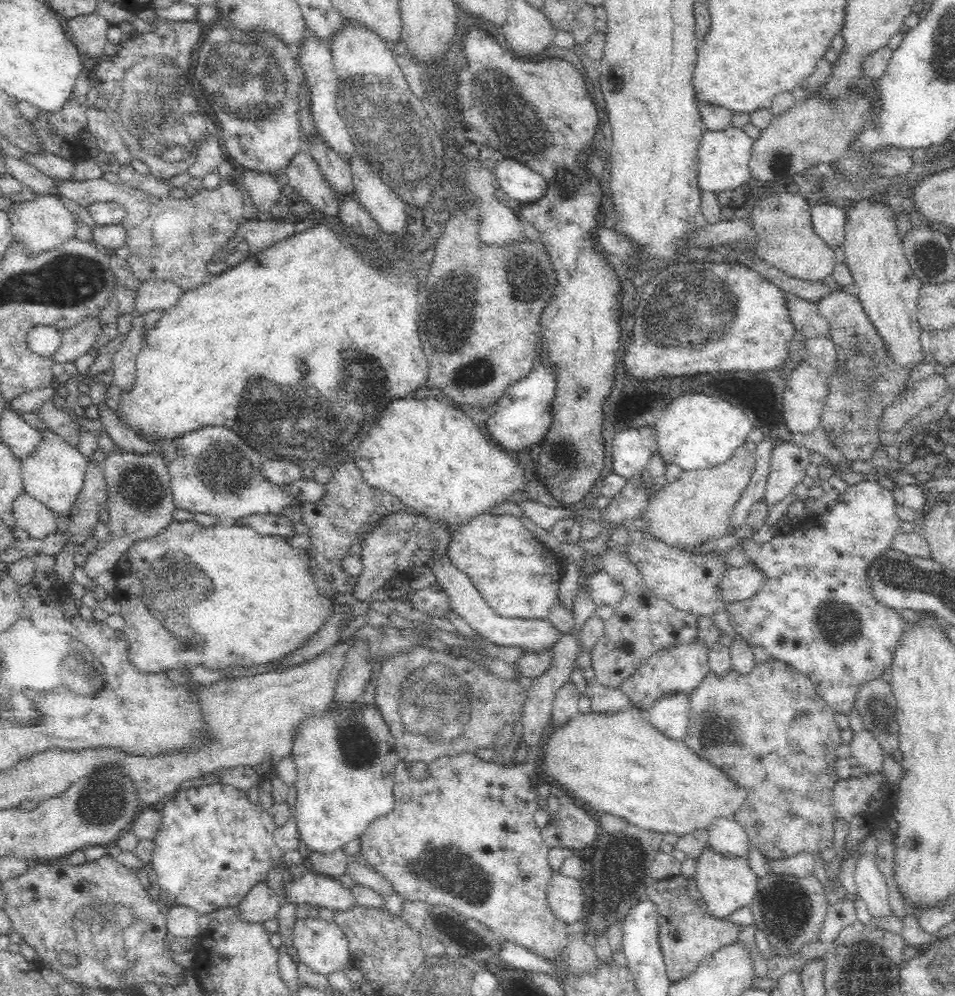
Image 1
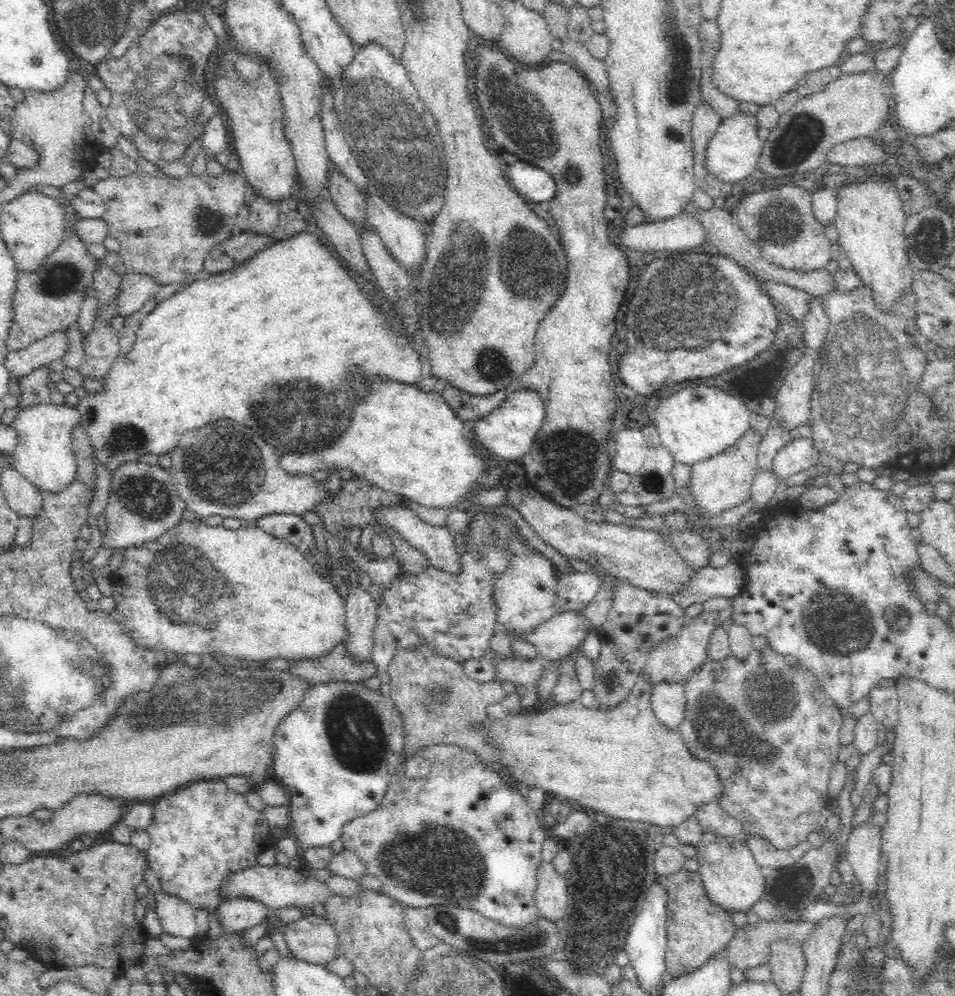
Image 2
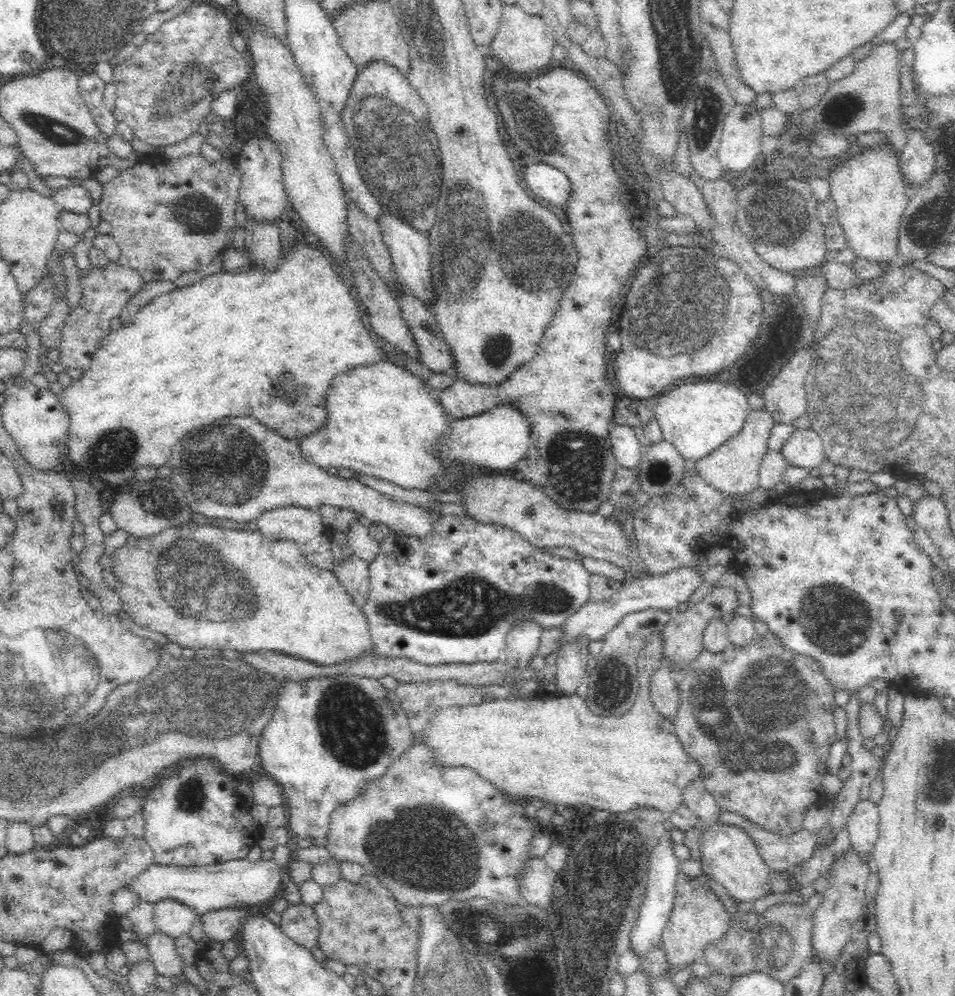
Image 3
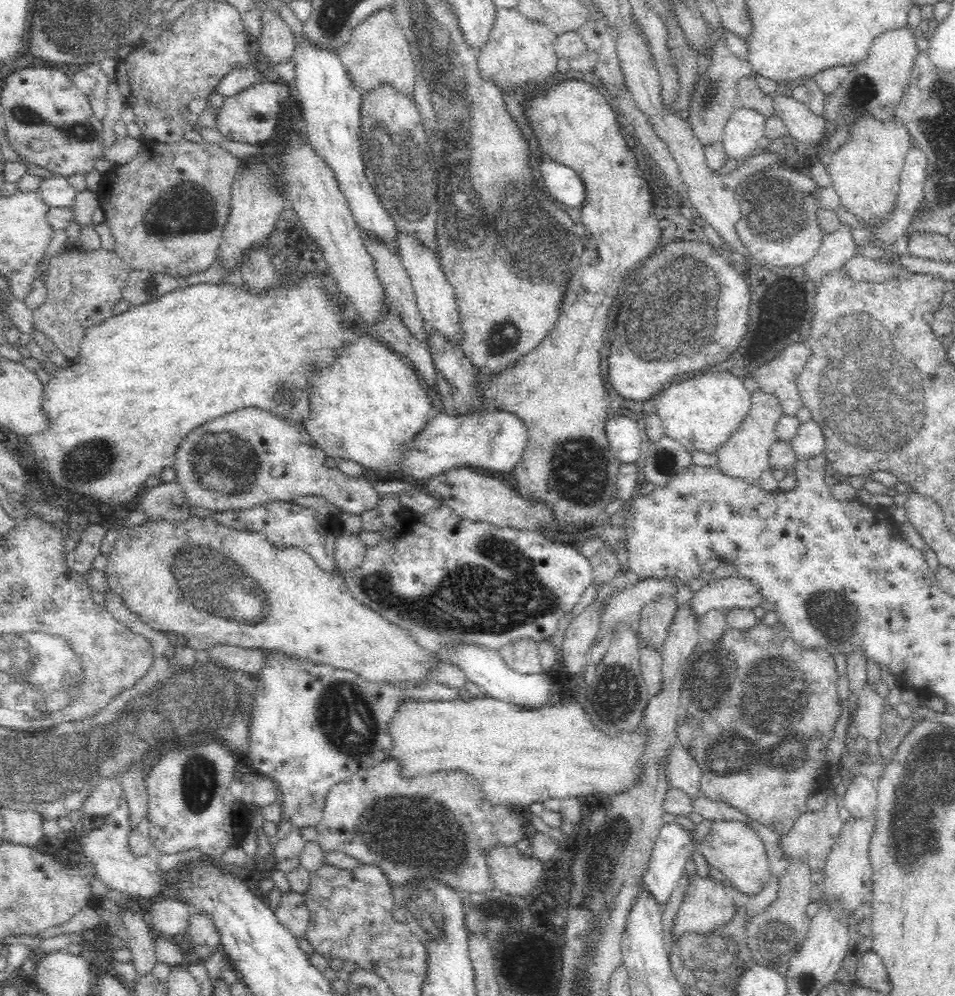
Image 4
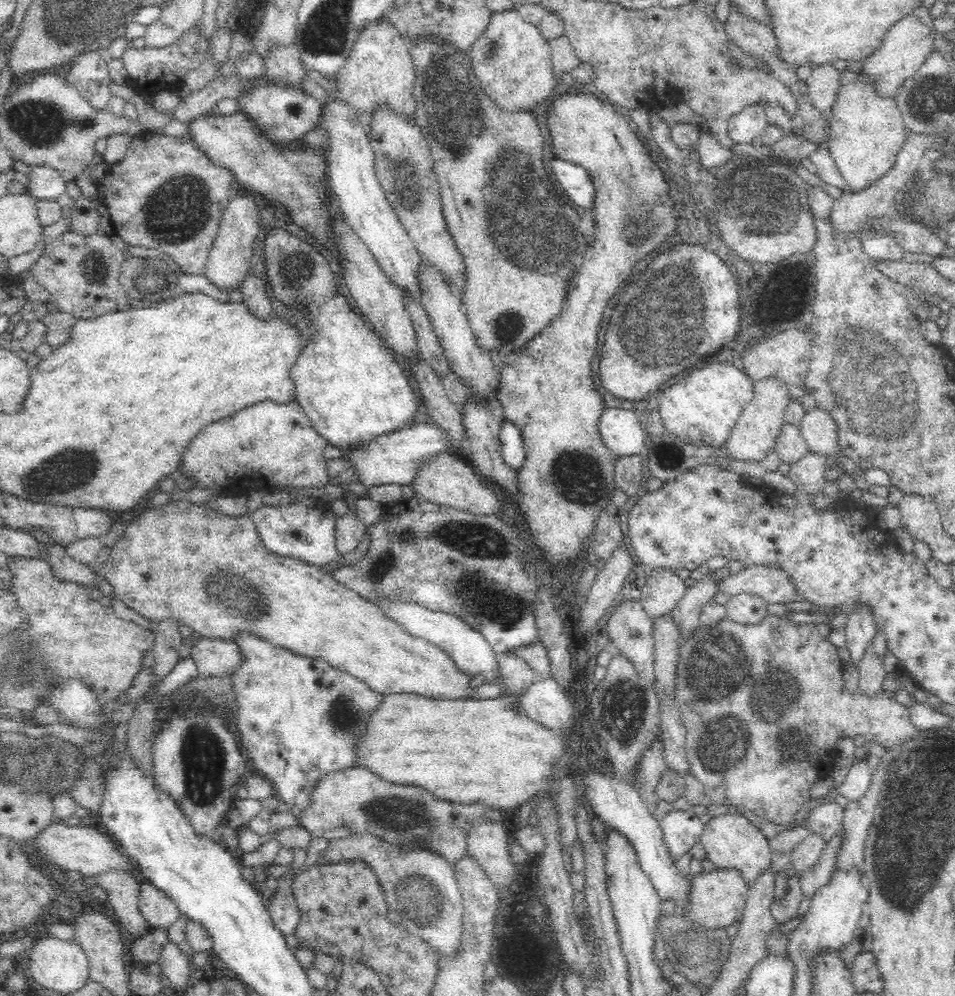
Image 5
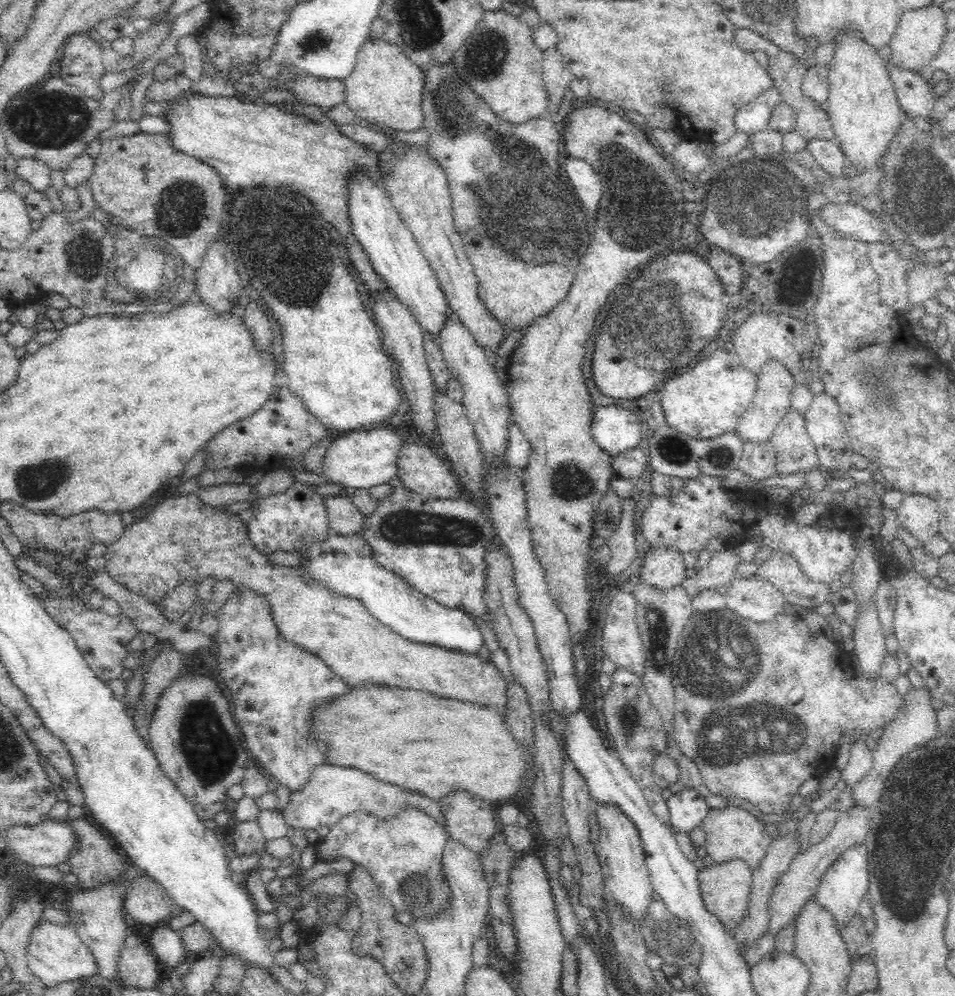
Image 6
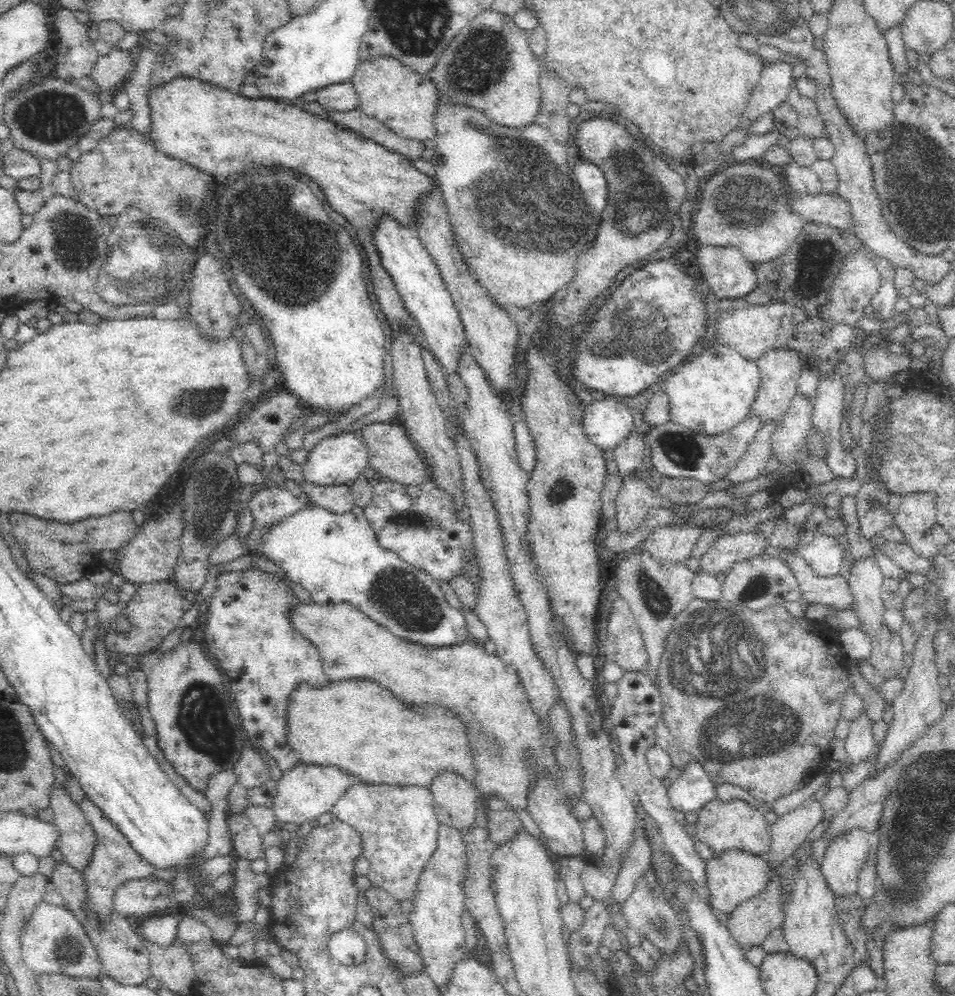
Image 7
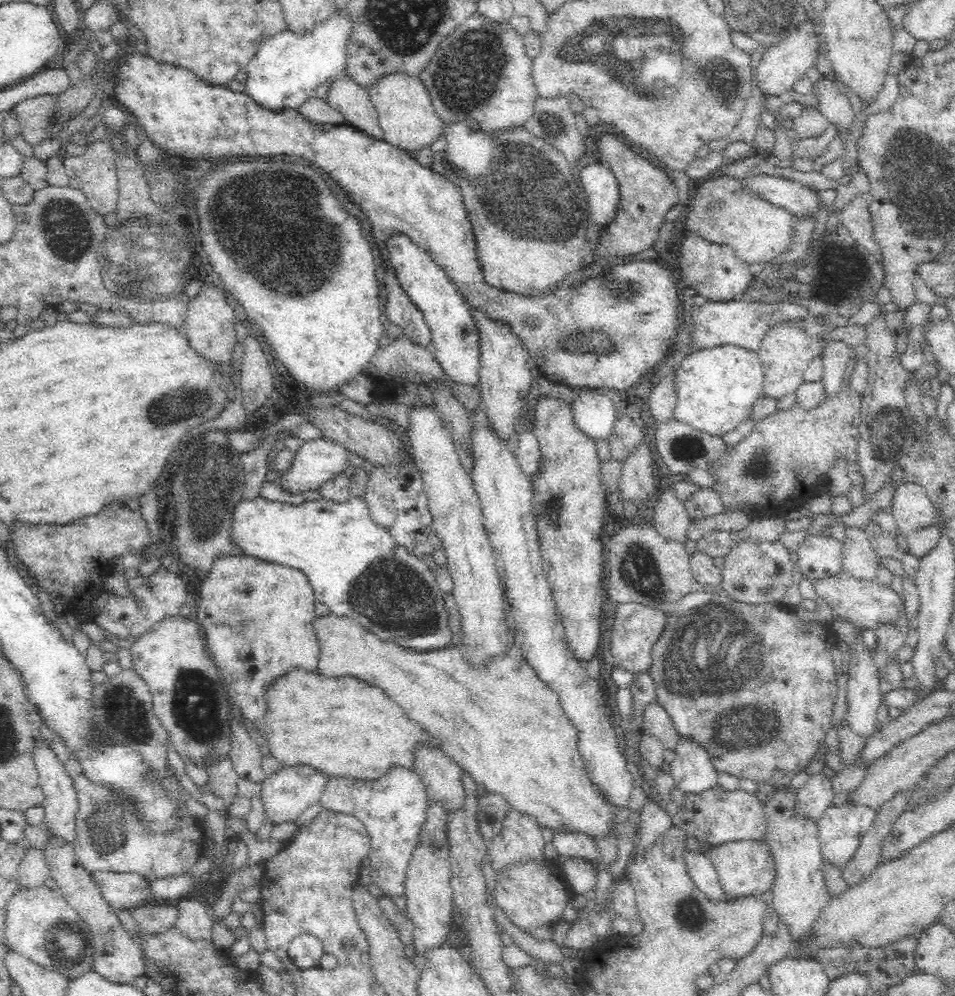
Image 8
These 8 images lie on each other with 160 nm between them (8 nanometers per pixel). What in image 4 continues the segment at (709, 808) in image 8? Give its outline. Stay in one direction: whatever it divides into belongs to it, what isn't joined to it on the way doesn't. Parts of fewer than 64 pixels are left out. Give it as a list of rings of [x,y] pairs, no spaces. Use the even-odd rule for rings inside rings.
[[[716,820],[700,838],[698,851],[709,866],[722,872],[723,876],[732,881],[744,894],[755,895],[769,883],[771,870],[765,844],[744,821]]]

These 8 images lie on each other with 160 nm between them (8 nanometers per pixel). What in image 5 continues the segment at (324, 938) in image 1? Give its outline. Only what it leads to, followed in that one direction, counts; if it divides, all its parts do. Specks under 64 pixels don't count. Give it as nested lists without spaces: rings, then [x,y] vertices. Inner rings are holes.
[[[290,870],[278,876],[275,897],[266,903],[272,925],[284,936],[292,934],[294,926],[298,924],[298,907],[294,904],[294,898],[288,893],[295,876]]]

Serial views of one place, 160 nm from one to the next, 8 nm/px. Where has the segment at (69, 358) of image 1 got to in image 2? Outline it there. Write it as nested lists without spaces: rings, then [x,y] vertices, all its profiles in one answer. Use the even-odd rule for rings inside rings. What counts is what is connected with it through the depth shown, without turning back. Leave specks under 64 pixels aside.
[[[56,331],[44,338],[39,338],[28,347],[9,351],[2,368],[6,369],[8,378],[19,381],[36,368],[59,360],[66,352],[66,348],[65,331]]]

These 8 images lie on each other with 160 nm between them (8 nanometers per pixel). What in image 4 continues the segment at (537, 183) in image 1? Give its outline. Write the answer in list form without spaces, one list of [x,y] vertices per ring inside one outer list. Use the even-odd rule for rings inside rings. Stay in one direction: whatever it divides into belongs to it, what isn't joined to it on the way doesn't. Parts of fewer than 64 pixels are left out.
[[[544,154],[542,162],[542,183],[553,198],[564,202],[570,208],[581,208],[586,200],[585,182],[580,174],[570,166],[554,162]]]

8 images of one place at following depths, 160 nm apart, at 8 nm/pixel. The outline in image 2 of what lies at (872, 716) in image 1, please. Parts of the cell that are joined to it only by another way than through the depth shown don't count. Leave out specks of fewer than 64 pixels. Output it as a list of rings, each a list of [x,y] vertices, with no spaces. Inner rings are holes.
[[[880,684],[869,693],[870,709],[880,724],[895,728],[899,724],[900,698],[893,684]]]

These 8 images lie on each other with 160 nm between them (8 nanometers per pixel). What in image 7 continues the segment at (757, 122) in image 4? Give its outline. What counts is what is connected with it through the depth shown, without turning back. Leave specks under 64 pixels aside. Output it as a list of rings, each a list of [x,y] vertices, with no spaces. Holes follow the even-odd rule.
[[[777,61],[764,63],[753,88],[745,114],[759,118],[787,100],[790,87],[794,84],[794,63]]]

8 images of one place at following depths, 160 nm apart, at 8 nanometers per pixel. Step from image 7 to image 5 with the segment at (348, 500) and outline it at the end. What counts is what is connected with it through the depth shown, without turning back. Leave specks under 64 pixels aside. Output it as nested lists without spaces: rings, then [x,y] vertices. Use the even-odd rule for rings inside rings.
[[[348,510],[346,514],[335,515],[335,546],[339,553],[349,553],[355,549],[364,536],[365,522],[356,512]]]

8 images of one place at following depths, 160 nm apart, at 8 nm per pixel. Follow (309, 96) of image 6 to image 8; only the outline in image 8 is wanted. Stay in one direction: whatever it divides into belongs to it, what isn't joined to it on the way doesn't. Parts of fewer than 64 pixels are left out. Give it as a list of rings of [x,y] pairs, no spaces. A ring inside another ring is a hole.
[[[339,77],[329,87],[325,101],[342,115],[346,125],[383,140],[384,133],[367,89],[348,78]]]

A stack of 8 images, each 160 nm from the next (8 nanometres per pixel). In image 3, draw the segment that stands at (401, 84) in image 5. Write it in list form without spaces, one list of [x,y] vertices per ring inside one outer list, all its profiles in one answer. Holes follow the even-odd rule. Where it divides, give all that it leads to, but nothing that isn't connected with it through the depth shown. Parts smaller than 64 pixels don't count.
[[[370,1],[369,4],[346,10],[346,14],[342,14],[333,25],[338,44],[356,68],[361,70],[374,63],[386,63],[407,78],[411,69],[409,46],[387,1]]]

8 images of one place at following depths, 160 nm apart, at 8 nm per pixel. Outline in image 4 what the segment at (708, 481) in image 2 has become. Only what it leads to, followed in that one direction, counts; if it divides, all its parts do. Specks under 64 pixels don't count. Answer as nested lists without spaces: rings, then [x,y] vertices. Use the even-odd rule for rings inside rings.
[[[760,387],[754,390],[748,414],[716,452],[719,458],[718,469],[726,474],[755,482],[760,474],[771,466],[769,463],[770,449],[778,439],[777,422],[780,420],[782,413],[782,398],[776,393],[762,390]]]

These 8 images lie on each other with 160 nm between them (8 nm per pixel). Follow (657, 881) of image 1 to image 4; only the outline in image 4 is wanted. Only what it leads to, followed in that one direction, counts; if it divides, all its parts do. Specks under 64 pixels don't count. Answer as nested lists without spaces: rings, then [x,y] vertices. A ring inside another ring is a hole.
[[[696,874],[688,877],[688,887],[682,902],[679,905],[673,925],[673,934],[682,934],[686,931],[705,933],[730,922],[735,914],[744,909],[749,901],[749,895],[738,890],[734,883],[727,878],[717,882],[711,877],[700,877]]]

